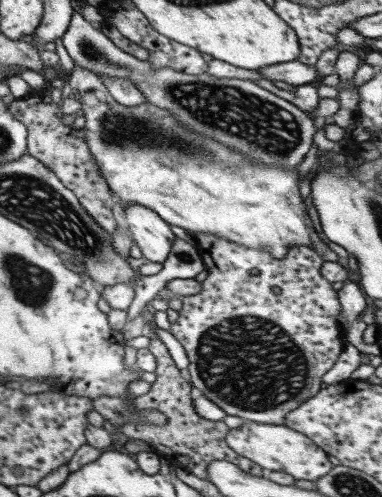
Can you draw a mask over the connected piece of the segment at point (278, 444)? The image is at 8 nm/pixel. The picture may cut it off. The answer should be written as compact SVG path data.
M246 421L240 428L230 429L225 437L228 446L243 458L248 458L263 469L286 472L295 480L312 480L332 470L329 456L312 439L283 425L268 425Z

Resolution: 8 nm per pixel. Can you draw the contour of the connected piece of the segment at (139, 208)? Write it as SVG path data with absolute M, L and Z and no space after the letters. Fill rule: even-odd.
M128 205L123 208L126 225L133 234L133 240L140 247L143 256L150 262L163 264L171 252L176 236L169 224L152 209L142 205Z

